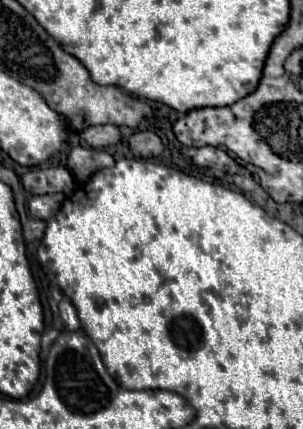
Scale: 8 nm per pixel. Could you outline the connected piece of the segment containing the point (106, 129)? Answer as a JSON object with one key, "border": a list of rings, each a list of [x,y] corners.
{"border":[[[102,124],[102,126],[90,126],[80,132],[80,138],[88,142],[92,148],[104,148],[120,142],[120,130],[114,124]]]}

